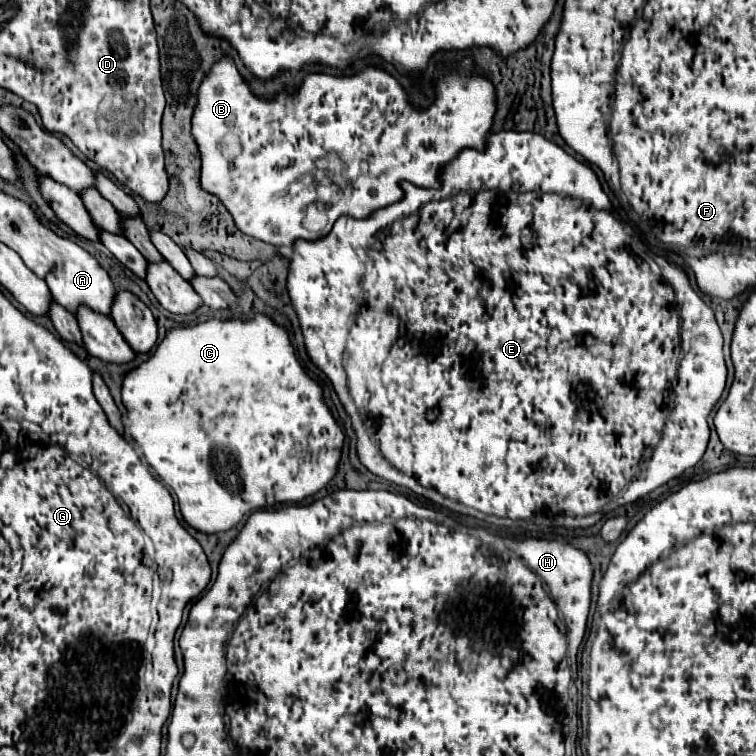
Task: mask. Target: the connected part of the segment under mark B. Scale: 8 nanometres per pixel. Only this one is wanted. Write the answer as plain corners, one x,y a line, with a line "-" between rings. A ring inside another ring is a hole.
223,57
203,77
197,89
197,109
193,109
191,133
201,153
201,187
217,195
241,233
279,249
293,249
297,239
317,239
317,233
301,225
311,203
317,203
315,207
327,213
329,227
333,227
343,215
365,219
373,211
401,201
401,181
437,189
441,187
441,169
453,161
461,149
485,151
497,97
493,97
493,83
483,71
477,71
473,57
461,59
453,71
439,67
433,85
435,101
419,109
409,103
407,91
393,75
377,65
367,65
353,75
307,73
297,91
281,91
265,99
251,91
249,83
239,75
235,61
-
329,155
337,155
349,169
343,175
317,169
315,163

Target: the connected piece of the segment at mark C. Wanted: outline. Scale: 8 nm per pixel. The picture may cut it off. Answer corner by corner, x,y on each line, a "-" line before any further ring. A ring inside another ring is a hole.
253,313
251,317
239,315
239,317
229,317
229,319
209,319
207,323
169,329
149,359
125,373
123,385
121,385
121,401
127,409
129,431
141,449
142,462
146,463
152,472
163,481
165,487
169,487
177,495
179,509
181,509
185,523
189,523
193,529
201,533
225,533
233,529
247,513
261,511
277,503
303,501
305,497
315,495
321,489
325,489
339,473
345,433
335,421
331,409
327,407
323,399
323,387
315,379
311,379
307,371
303,369
303,365
299,363
293,343
289,339
289,331
283,325
277,325
265,313

